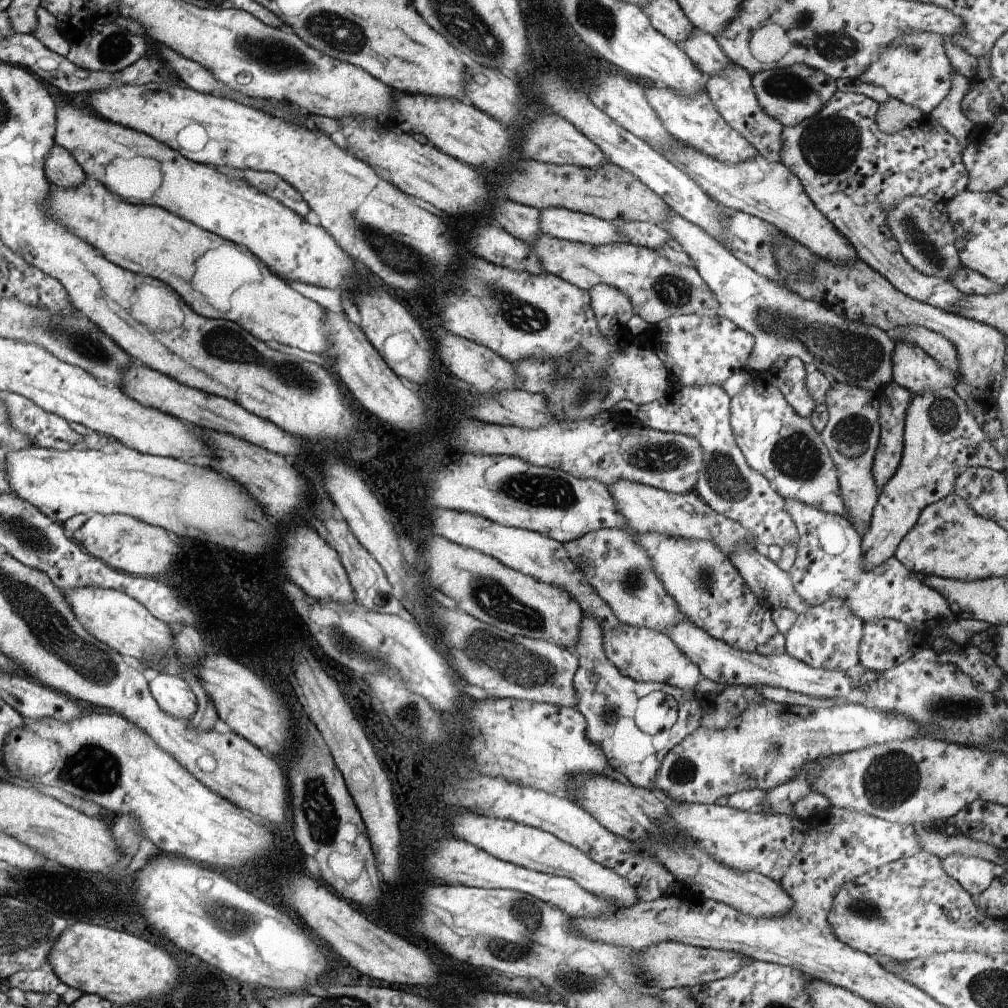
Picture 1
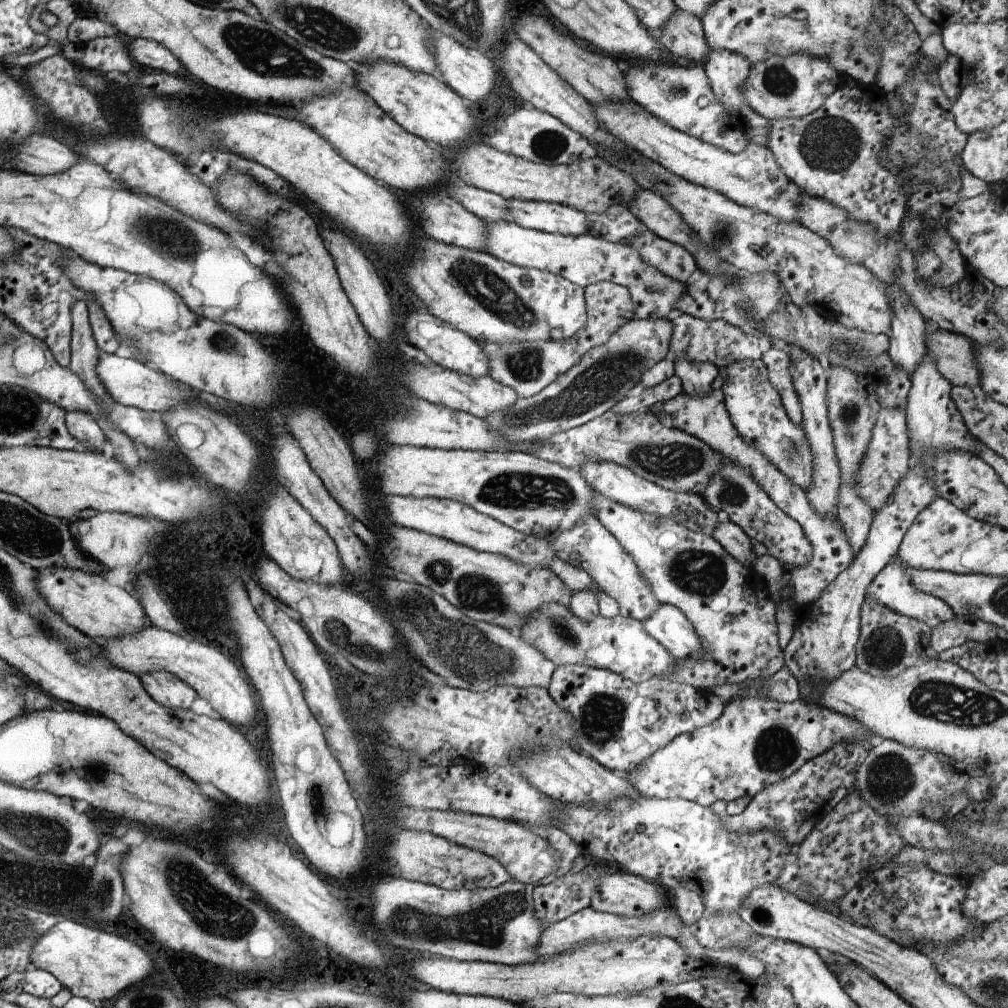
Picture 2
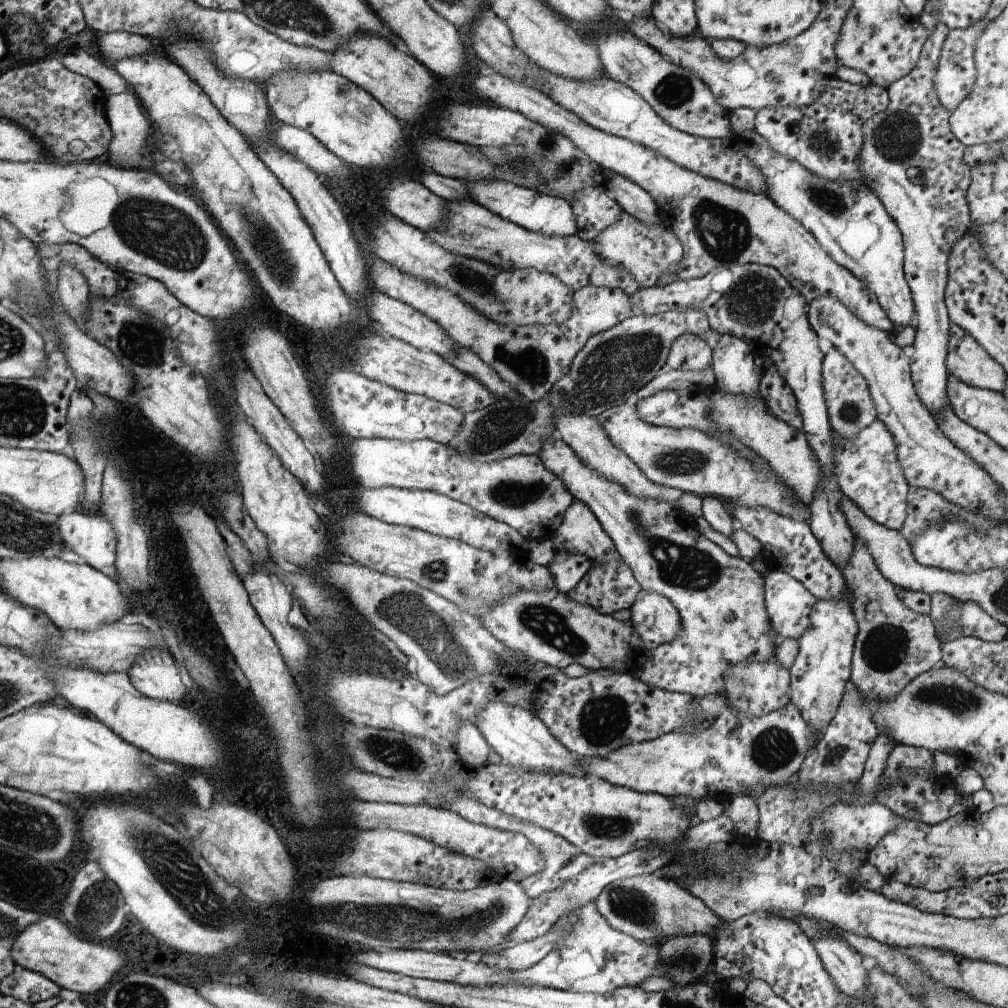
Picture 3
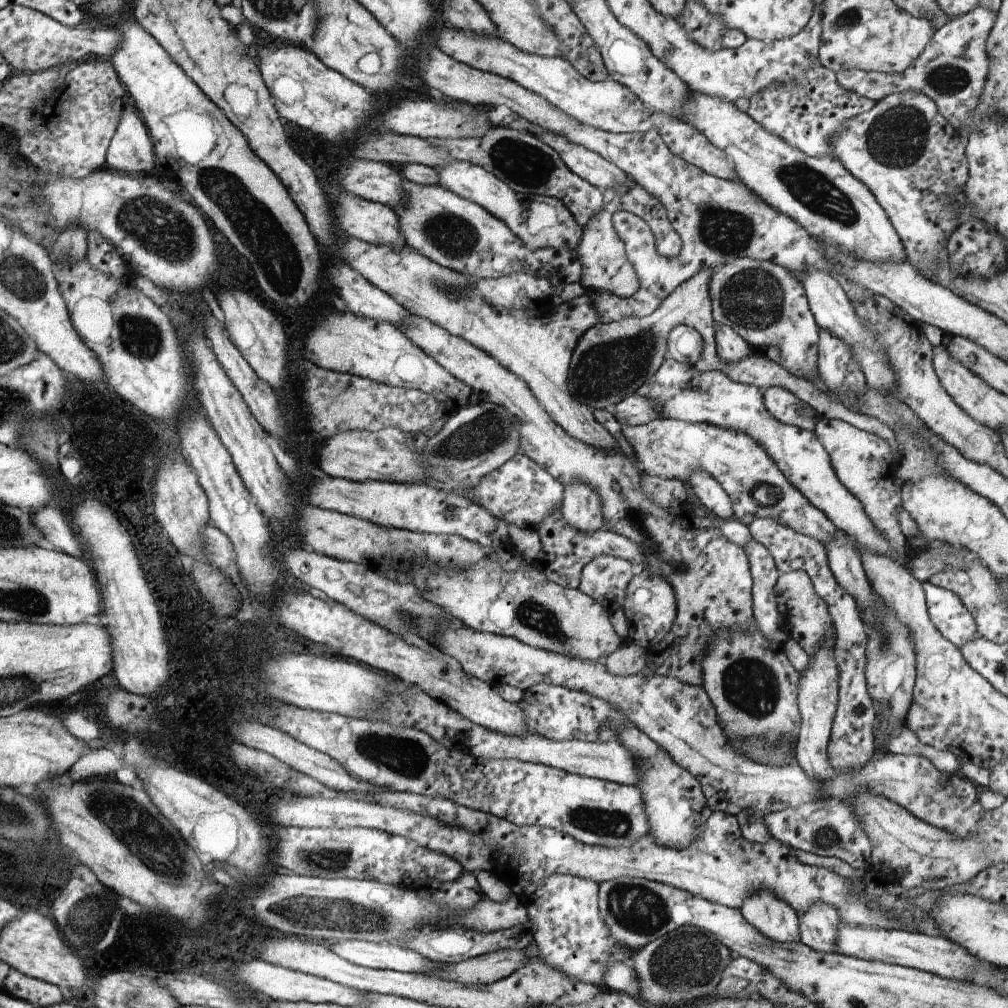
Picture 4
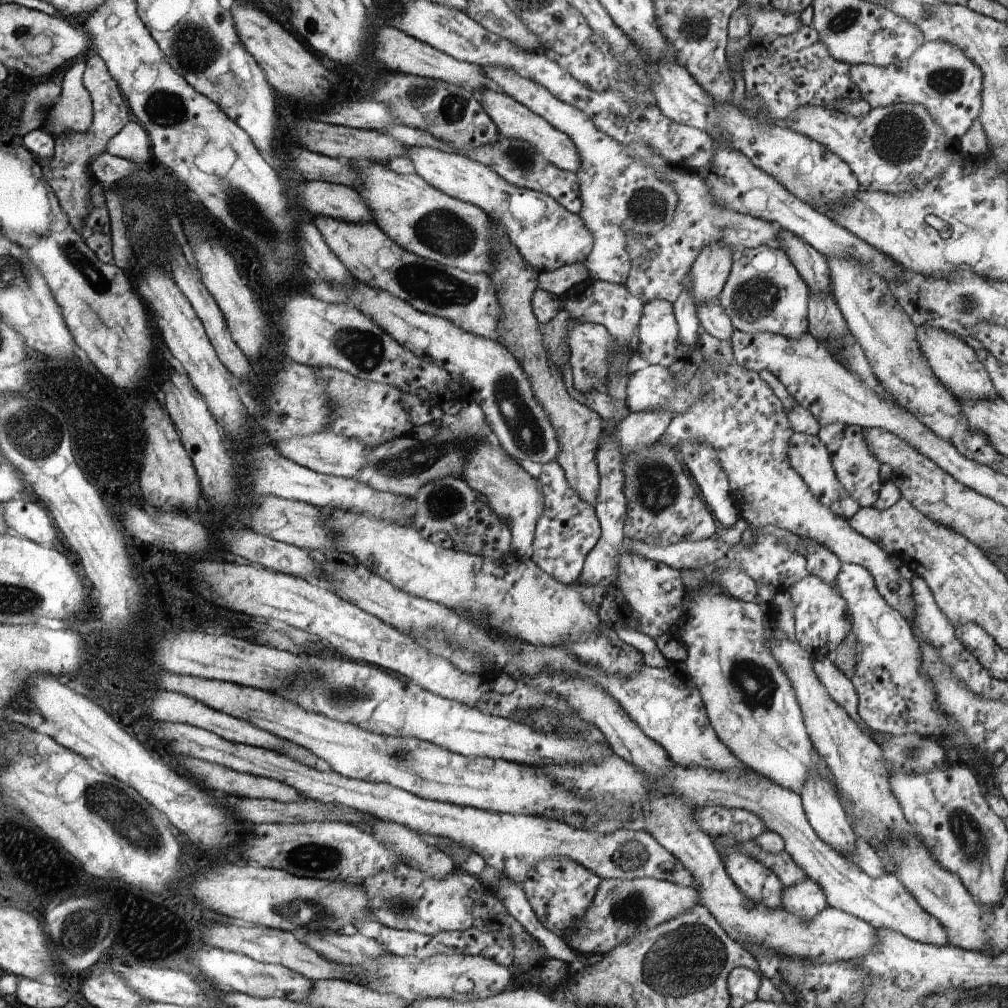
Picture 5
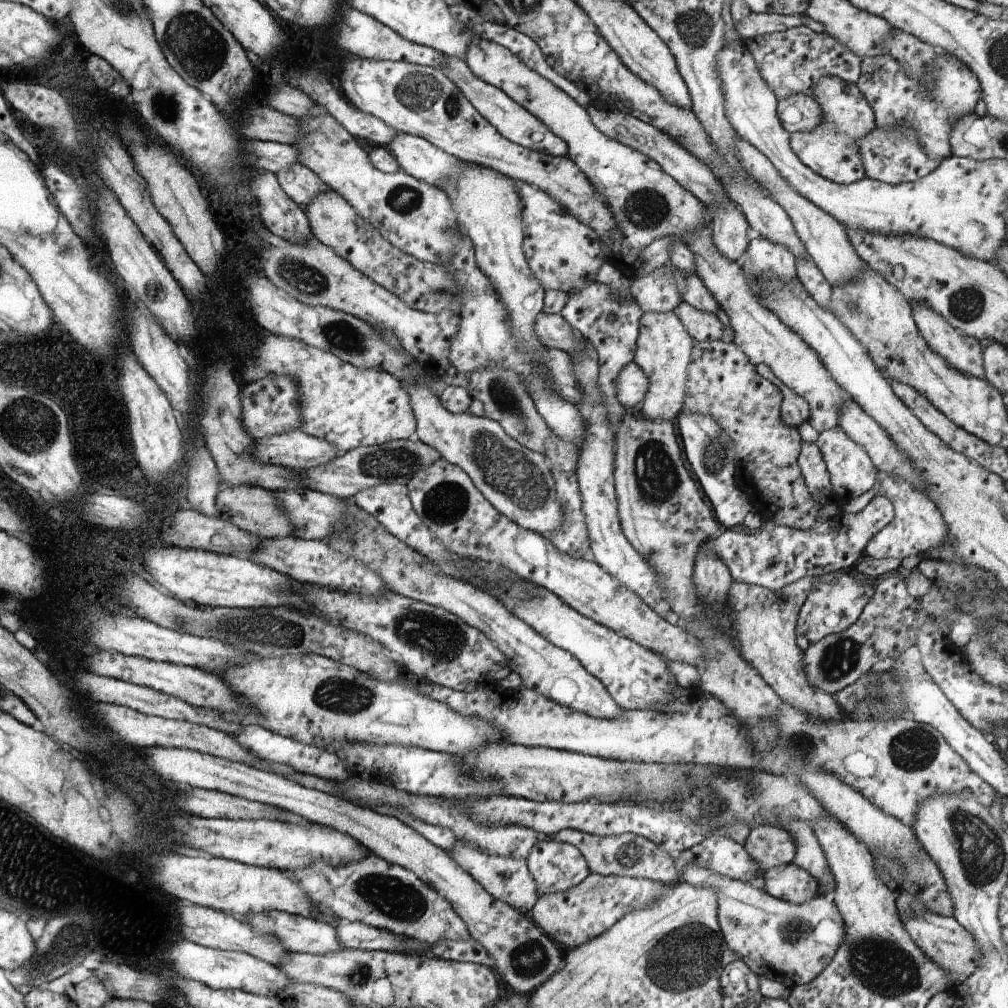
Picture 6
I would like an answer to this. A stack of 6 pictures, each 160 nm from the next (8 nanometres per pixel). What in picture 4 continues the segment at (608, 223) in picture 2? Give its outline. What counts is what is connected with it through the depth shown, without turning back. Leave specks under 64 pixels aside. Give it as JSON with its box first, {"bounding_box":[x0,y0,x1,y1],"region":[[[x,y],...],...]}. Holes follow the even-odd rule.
{"bounding_box":[429,126,603,228],"region":[[[509,126],[492,127],[480,138],[433,138],[429,142],[451,155],[454,160],[468,161],[485,167],[490,174],[495,174],[514,191],[527,195],[546,194],[561,199],[574,214],[577,222],[584,228],[588,219],[603,207],[603,192],[591,185],[586,179],[574,174],[559,158],[558,153],[544,144],[538,137],[523,134]]]}

